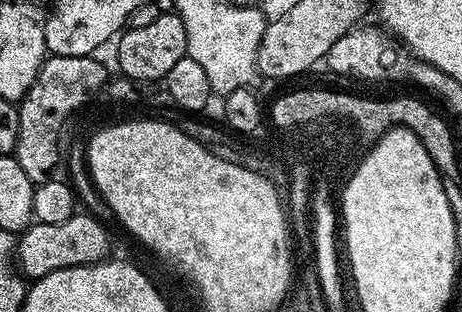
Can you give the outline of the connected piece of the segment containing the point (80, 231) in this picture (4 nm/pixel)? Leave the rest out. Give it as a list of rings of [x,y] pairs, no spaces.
[[[78,211],[65,223],[34,223],[23,229],[16,241],[16,265],[23,278],[37,279],[52,271],[64,271],[64,267],[105,261],[109,249],[110,237],[105,227],[96,218]]]

